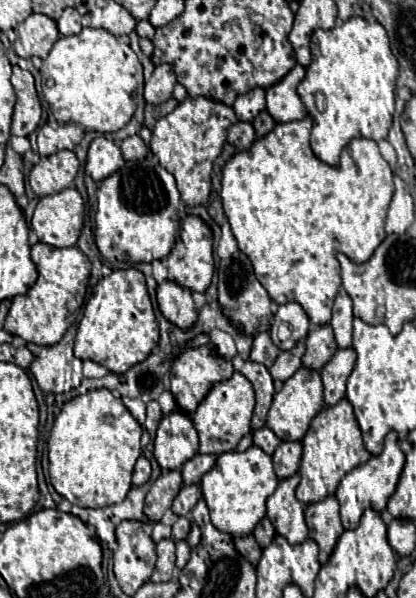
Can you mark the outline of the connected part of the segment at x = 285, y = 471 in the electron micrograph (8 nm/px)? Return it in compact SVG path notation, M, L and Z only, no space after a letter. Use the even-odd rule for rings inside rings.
M282 442L272 456L276 476L280 480L284 480L284 478L290 478L292 474L296 474L298 466L300 466L300 458L302 458L300 442Z

